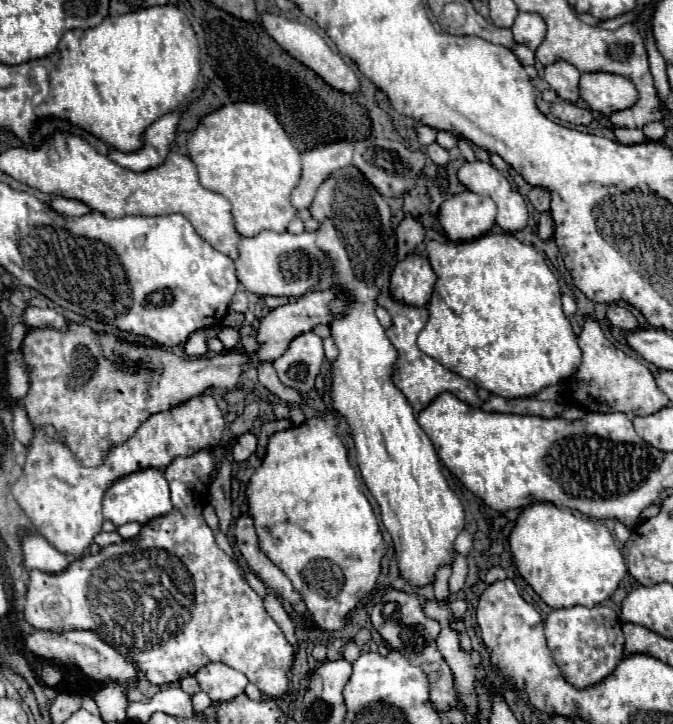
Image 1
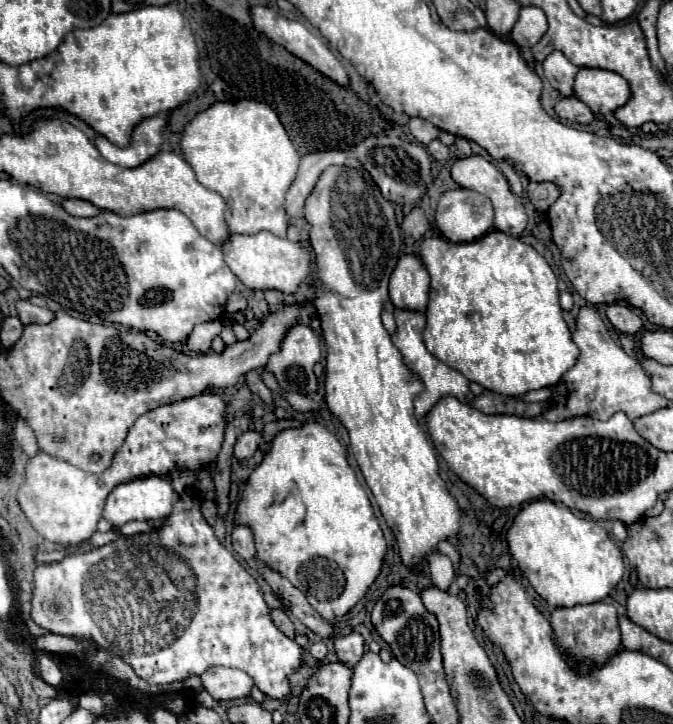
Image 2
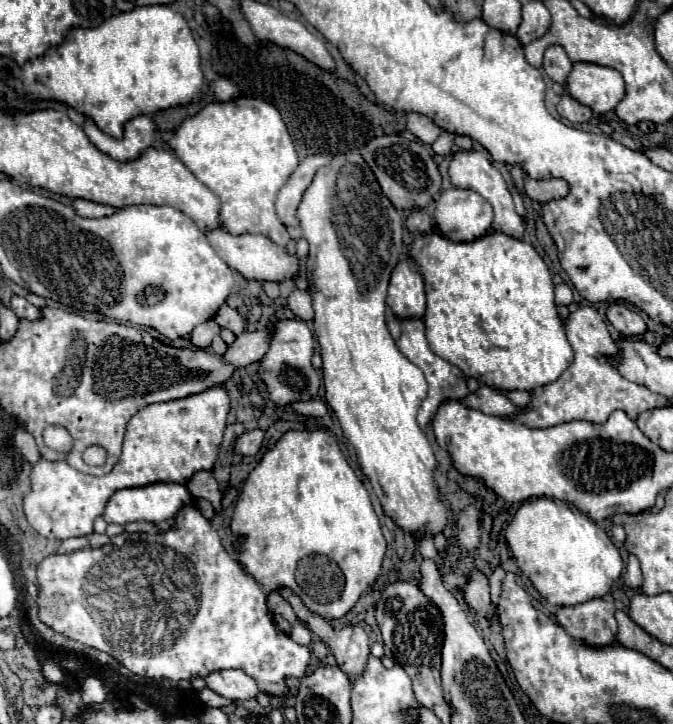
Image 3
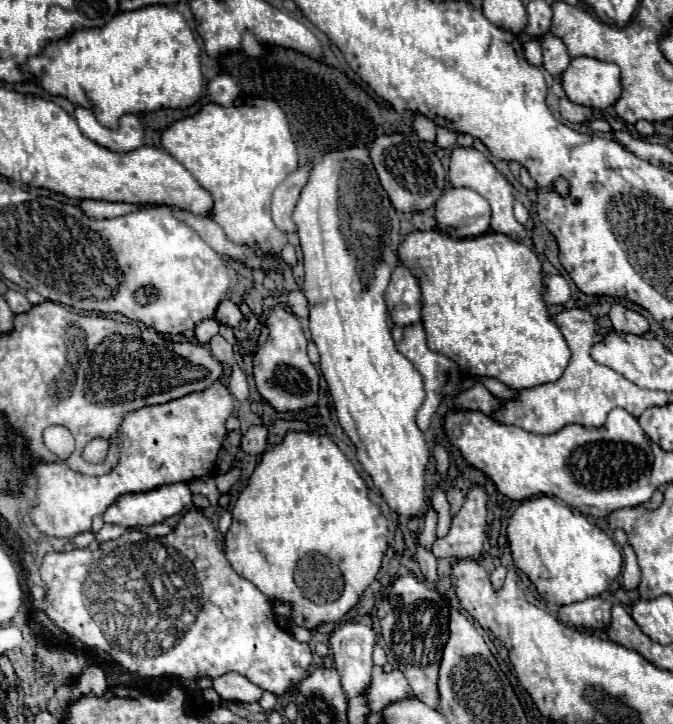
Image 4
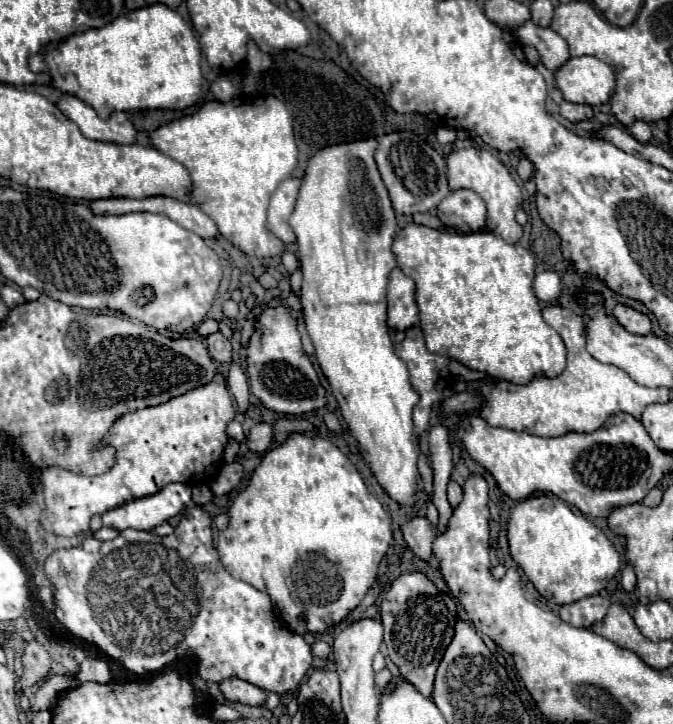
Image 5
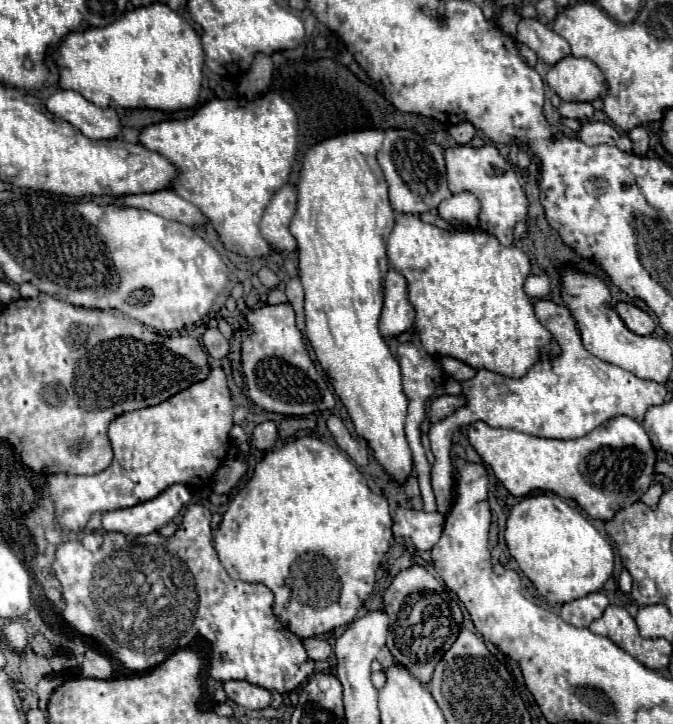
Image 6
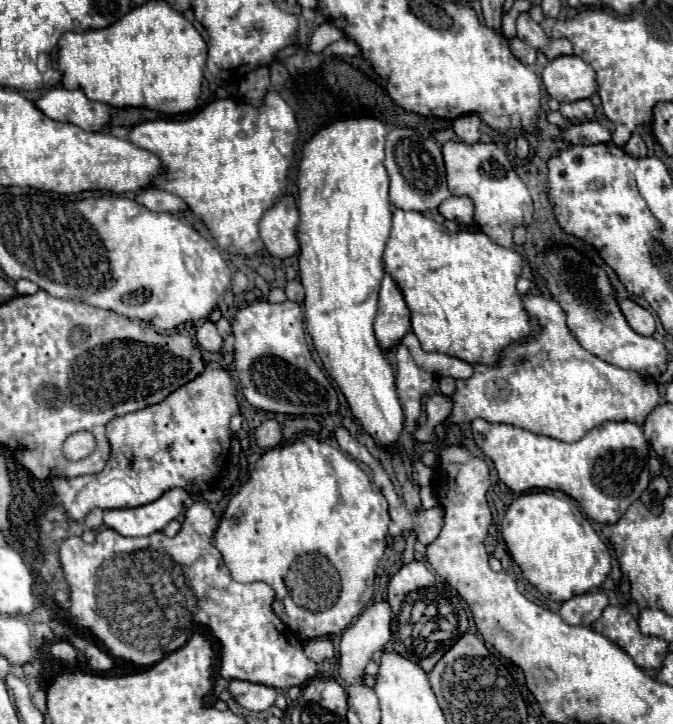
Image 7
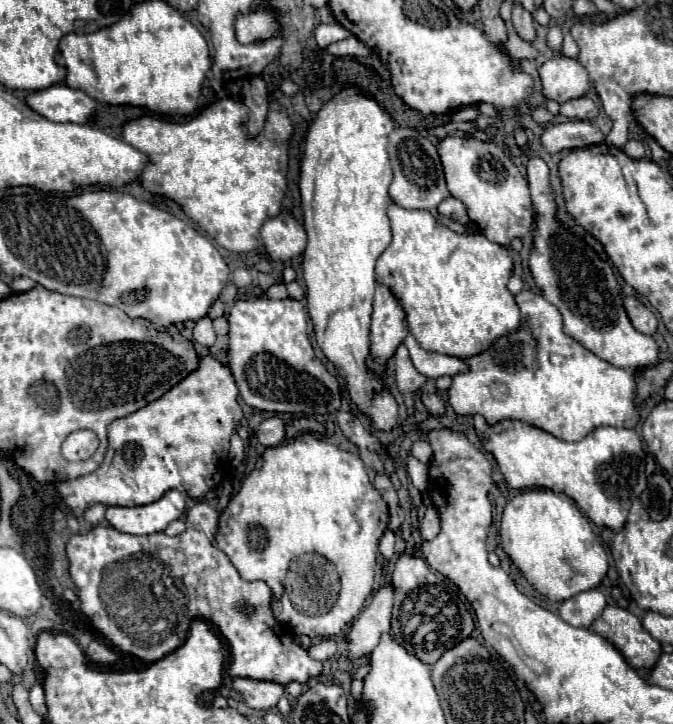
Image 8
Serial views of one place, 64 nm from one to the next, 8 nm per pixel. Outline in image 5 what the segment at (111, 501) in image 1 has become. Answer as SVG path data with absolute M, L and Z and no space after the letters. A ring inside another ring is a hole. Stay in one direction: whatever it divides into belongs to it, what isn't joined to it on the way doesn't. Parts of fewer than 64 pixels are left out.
M168 484L160 492L126 502L114 510L102 514L104 526L116 530L146 530L164 524L172 516L180 514L192 500L191 484Z

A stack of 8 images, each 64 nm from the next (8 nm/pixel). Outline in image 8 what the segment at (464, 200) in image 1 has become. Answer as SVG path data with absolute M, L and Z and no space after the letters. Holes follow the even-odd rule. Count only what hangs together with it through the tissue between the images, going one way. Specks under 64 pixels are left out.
M448 196L444 202L438 204L438 212L440 212L442 216L448 216L448 218L460 222L460 224L468 224L468 222L470 222L464 204L462 204L458 198L452 198L452 196Z

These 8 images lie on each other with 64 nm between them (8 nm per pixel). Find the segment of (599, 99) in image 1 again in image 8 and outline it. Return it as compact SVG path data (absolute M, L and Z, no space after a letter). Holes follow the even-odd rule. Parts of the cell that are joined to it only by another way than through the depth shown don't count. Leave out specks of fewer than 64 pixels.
M560 54L546 60L540 66L538 74L544 98L556 100L558 104L564 104L572 98L580 98L590 88L590 78L584 66L580 66L578 60Z

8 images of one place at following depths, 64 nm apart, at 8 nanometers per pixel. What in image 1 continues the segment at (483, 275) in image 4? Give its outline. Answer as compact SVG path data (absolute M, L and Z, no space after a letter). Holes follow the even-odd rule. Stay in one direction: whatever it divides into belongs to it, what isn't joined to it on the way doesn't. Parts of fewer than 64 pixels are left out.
M486 234L460 244L432 240L426 242L426 254L436 274L436 284L428 304L430 318L418 338L424 354L502 398L534 396L542 388L558 384L576 372L582 352L562 312L558 280L536 248L522 244L510 234Z

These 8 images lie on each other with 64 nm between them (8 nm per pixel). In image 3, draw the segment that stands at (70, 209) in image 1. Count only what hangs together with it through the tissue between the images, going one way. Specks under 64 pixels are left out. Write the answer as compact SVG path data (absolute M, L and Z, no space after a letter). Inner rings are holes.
M74 200L72 202L74 210L82 216L82 218L102 218L102 216L110 216L114 214L118 208L108 206L108 204L96 204L90 200Z

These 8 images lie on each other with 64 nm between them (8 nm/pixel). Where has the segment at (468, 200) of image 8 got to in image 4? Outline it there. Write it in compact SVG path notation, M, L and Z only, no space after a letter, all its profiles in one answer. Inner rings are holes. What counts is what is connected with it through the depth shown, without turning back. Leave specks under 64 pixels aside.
M454 148L452 156L450 156L450 170L448 170L448 180L454 188L472 188L476 190L480 196L484 196L492 208L492 222L490 222L490 228L494 232L500 232L500 234L506 234L510 236L512 240L522 240L526 236L526 230L520 222L516 222L514 218L514 212L512 212L512 206L514 206L514 186L506 180L506 176L482 154L478 152L476 148Z

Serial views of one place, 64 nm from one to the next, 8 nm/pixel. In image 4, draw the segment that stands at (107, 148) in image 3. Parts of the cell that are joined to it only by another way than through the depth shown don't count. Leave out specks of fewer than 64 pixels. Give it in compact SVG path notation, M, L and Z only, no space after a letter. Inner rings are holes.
M76 106L74 120L78 122L80 132L86 138L94 140L96 144L100 144L104 148L116 150L116 152L134 150L134 148L142 146L142 142L144 142L144 126L134 114L124 114L118 120L118 130L102 126L96 120L94 112L88 108L82 108L82 106Z

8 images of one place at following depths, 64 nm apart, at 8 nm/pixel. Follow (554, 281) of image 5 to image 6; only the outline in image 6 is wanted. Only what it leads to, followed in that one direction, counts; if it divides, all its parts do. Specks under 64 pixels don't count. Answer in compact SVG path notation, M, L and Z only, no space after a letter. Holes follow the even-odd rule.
M540 274L540 276L528 276L524 280L524 292L530 298L546 298L548 290L550 290L550 280L544 274Z

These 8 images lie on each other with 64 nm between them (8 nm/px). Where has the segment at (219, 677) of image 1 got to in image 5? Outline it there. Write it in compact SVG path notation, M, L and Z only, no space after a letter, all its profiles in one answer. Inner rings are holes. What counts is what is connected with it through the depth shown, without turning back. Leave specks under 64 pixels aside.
M228 678L220 684L220 690L224 692L226 700L246 704L246 706L262 706L266 702L266 690L240 680L240 678Z

